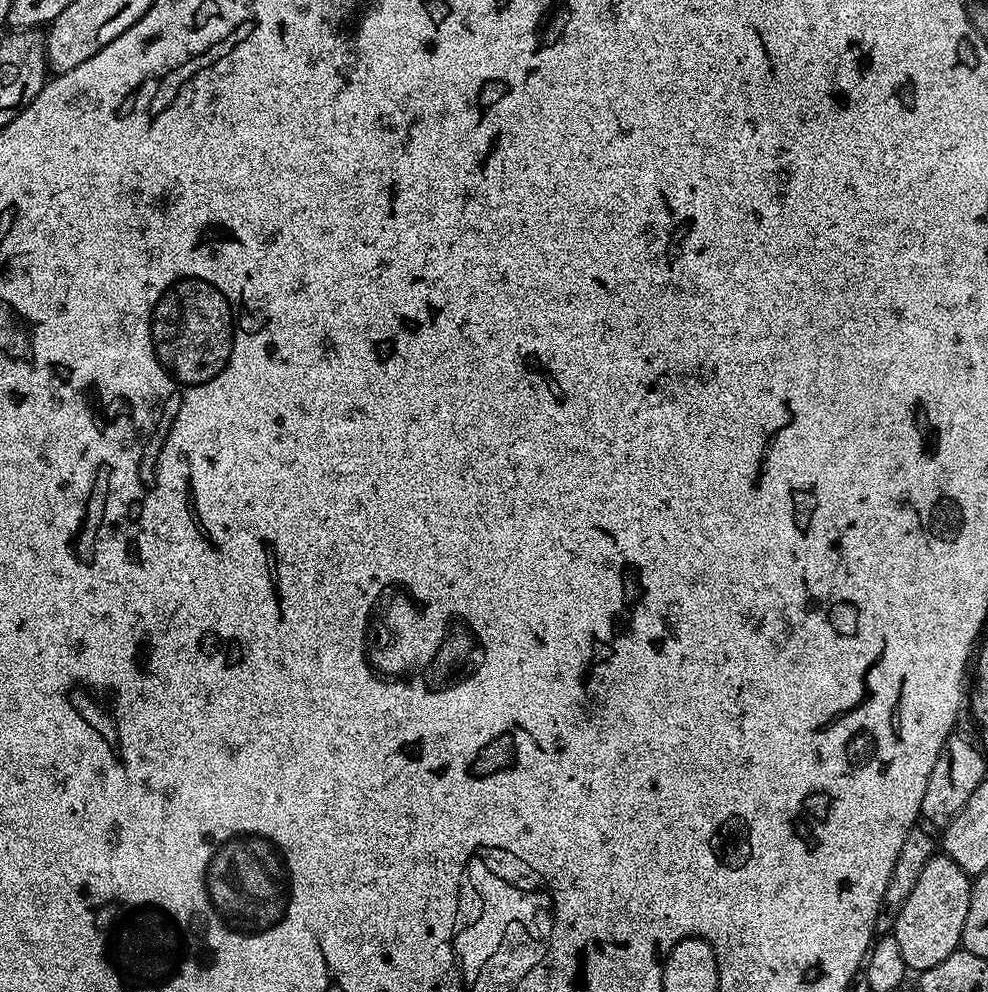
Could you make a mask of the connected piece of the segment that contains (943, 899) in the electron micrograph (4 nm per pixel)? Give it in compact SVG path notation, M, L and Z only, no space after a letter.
M936 854L926 862L922 874L918 874L918 882L914 882L914 890L910 890L910 898L906 898L898 913L894 929L902 958L906 958L906 966L913 973L919 974L930 970L930 966L938 966L938 962L950 958L950 954L960 948L966 910L970 910L971 889L972 880L968 873L948 856Z

